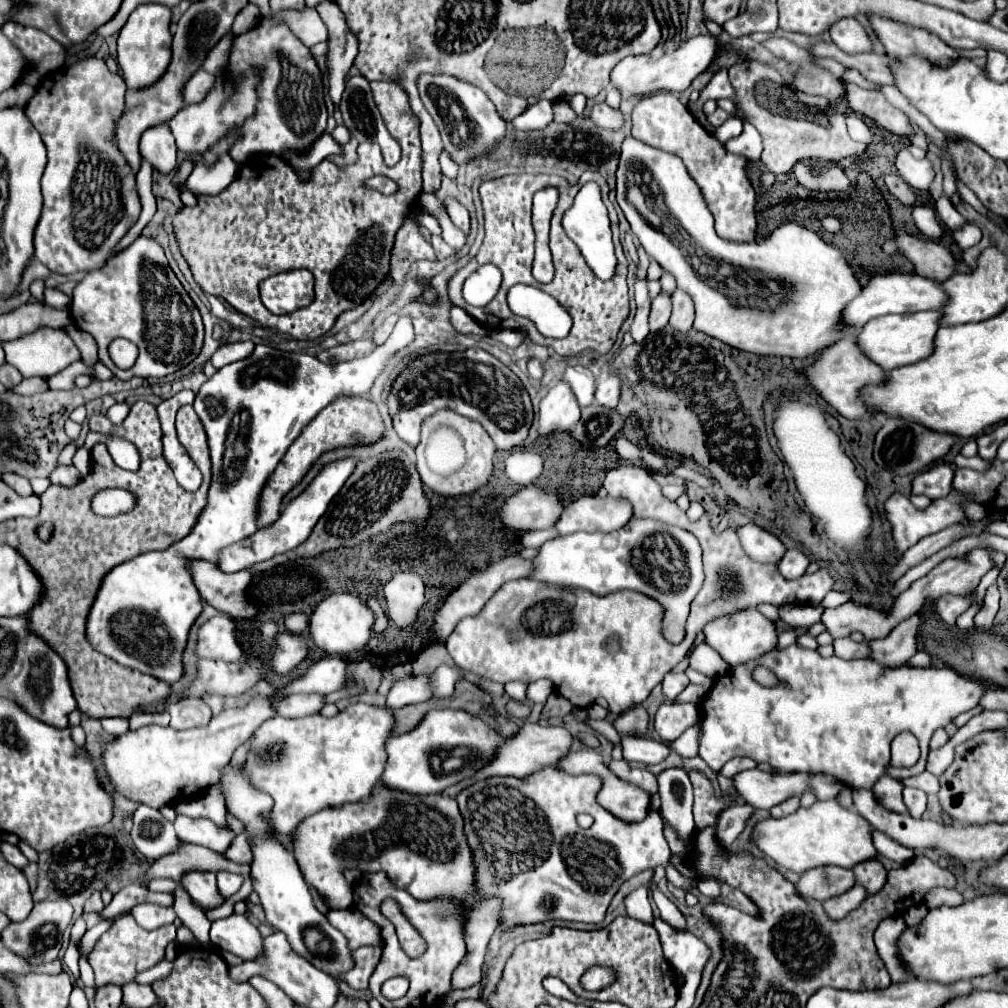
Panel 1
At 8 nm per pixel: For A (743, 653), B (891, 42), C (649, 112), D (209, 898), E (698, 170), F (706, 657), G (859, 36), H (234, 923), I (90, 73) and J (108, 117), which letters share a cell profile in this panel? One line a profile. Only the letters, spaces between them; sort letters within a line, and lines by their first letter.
A
B
C E
D
F
G
H
I J

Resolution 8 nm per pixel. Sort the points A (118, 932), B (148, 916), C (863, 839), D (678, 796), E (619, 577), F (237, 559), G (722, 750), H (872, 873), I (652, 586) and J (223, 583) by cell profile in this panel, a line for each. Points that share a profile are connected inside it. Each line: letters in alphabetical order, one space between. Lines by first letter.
A
B
C
D
E I
F
G
H
J

